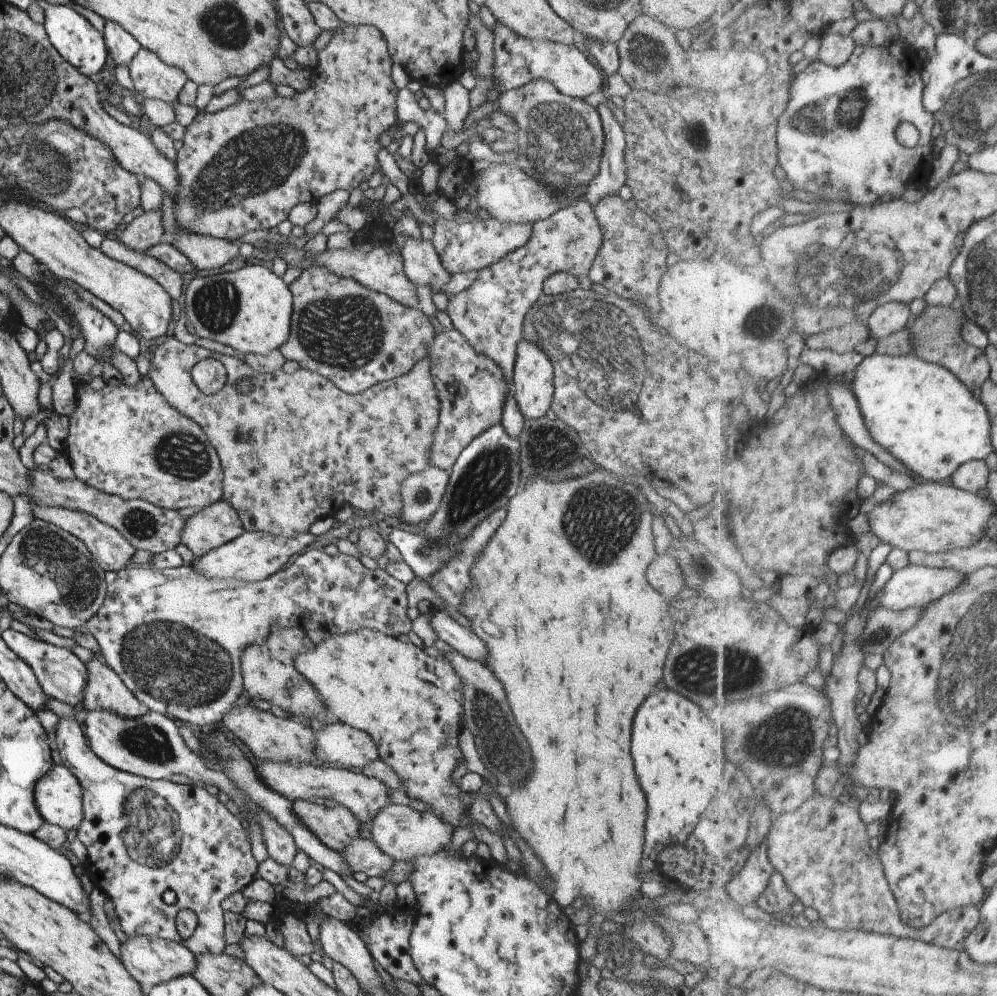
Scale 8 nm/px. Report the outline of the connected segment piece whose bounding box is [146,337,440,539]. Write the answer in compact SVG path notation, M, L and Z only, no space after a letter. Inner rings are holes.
M169 337L162 344L155 347L150 358L150 367L146 376L149 377L153 388L167 401L167 404L180 412L183 416L191 419L203 431L207 440L217 453L222 470L222 498L221 500L229 503L237 513L242 527L245 531L261 531L268 535L283 536L284 539L290 539L299 533L307 533L309 526L315 520L323 517L331 517L345 503L349 504L356 513L370 515L377 510L384 514L385 519L391 522L400 514L402 510L402 500L400 497L400 484L410 474L415 474L425 470L430 466L430 446L432 445L435 427L438 425L438 414L440 409L440 400L436 395L436 386L431 378L430 365L432 360L425 356L418 360L409 372L396 376L391 380L381 381L371 385L359 394L349 394L339 390L329 379L309 372L307 369L297 369L291 374L283 372L281 369L272 373L256 373L248 364L239 360L238 356L230 357L216 351L197 347L195 345L186 345L177 341L175 337ZM207 357L215 358L223 364L226 370L225 384L214 394L203 395L196 384L191 380L188 366L195 361ZM241 378L251 380L251 391L248 394L240 394L235 390L235 382Z

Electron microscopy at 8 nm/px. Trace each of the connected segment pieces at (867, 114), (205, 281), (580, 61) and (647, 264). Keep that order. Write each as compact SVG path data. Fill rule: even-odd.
M856 45L850 59L840 67L826 65L818 58L795 75L790 86L790 104L786 108L786 112L783 114L778 126L778 159L780 160L781 168L783 168L790 183L795 188L803 189L812 194L815 193L821 199L827 201L853 202L853 204L857 204L857 208L860 208L885 200L900 199L905 189L920 187L921 184L925 184L925 180L928 179L933 162L936 159L933 157L933 139L937 132L937 122L933 113L929 113L925 105L926 86L923 86L923 80L921 80L920 60L915 55L911 57L903 56L903 58L905 58L905 64L899 62L887 50L887 47ZM906 122L915 124L920 130L920 141L917 146L907 147L906 145L899 144L896 132L898 131L898 126Z
M256 262L230 273L193 278L183 288L181 308L199 338L233 348L236 354L264 355L278 349L290 329L292 296L281 277Z
M497 22L492 31L494 52L493 80L504 89L514 89L530 80L539 79L552 84L563 96L583 99L597 90L605 90L599 70L579 49L572 45L562 45L551 41L530 41L517 36L511 29Z
M619 195L602 196L592 211L602 228L603 238L586 276L599 290L643 303L650 317L655 318L659 310L658 284L668 268L665 258L669 250L662 229L633 199L623 200Z

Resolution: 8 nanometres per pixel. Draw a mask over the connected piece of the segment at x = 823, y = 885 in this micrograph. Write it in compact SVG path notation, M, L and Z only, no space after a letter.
M815 795L807 799L797 810L783 813L772 812L770 826L766 834L767 854L776 872L780 872L789 890L806 907L810 906L819 913L819 921L827 928L837 931L859 929L880 935L893 935L897 938L915 939L933 943L944 949L963 950L967 936L981 922L981 907L957 907L935 919L928 927L911 928L902 921L898 900L894 897L890 883L878 851L871 848L867 826L860 815L860 809L853 803L841 802L833 797Z

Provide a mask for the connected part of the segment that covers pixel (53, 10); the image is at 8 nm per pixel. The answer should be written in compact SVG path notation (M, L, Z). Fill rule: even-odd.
M41 2L41 8L44 14L42 25L51 46L63 57L63 60L66 60L81 74L87 76L97 74L105 64L108 52L102 33L69 6Z

